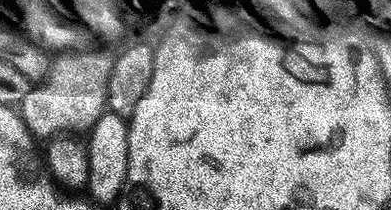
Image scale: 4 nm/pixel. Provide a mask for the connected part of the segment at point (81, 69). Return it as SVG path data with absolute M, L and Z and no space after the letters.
M80 48L55 55L46 79L33 85L19 103L19 114L35 139L49 140L62 133L88 132L107 111L108 79L114 63L113 53L90 49Z

